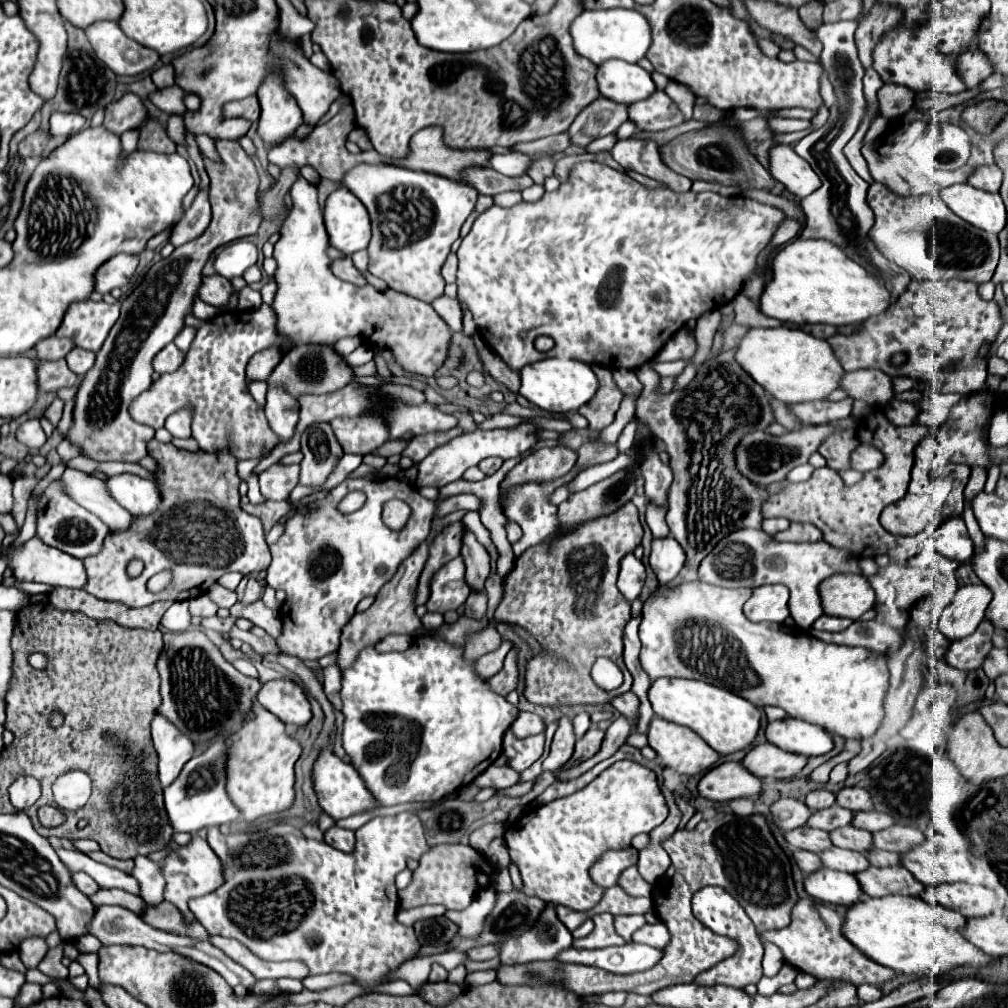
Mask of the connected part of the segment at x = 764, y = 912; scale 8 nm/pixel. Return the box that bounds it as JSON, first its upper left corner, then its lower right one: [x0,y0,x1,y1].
[497,813,797,995]

